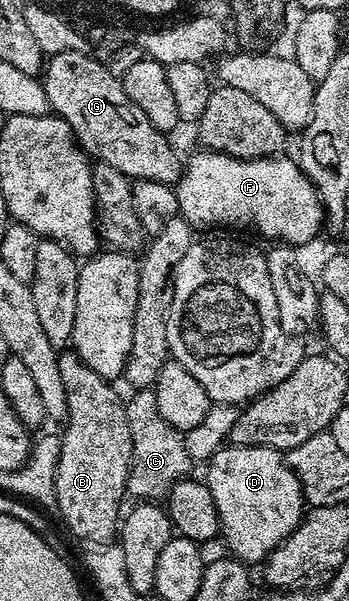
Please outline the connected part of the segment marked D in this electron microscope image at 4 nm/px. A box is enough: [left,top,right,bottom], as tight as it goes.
[205,444,303,563]

